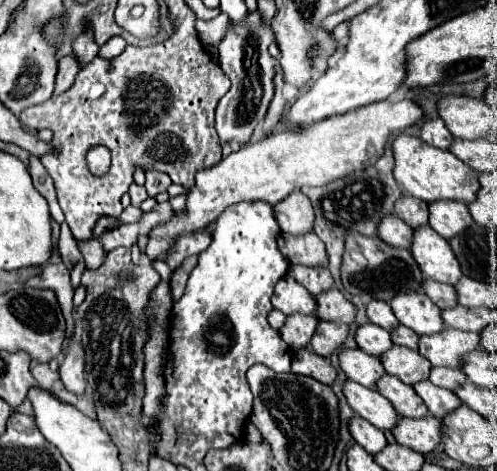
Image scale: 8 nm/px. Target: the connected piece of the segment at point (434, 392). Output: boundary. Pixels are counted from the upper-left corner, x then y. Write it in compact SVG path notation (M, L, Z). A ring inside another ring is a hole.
M429 380L425 382L417 382L415 384L415 392L417 396L427 404L429 412L435 418L443 418L447 412L455 410L457 406L461 406L461 400L455 398L455 394L451 390L445 388L437 388L435 384L431 384Z

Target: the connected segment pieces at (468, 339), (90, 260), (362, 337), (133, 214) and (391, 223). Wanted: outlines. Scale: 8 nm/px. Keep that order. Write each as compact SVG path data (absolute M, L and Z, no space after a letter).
M445 328L439 334L419 338L419 354L425 356L431 366L457 368L459 358L481 346L481 334Z
M89 240L89 250L83 242L79 242L83 248L85 248L85 268L99 268L103 264L103 258L105 258L105 250L101 246L99 240Z
M371 322L357 328L355 342L361 350L365 350L371 356L381 356L383 352L387 352L393 346L389 332L375 326L375 324L371 324Z
M129 206L123 210L123 214L117 218L117 224L115 226L121 226L121 224L129 224L129 222L137 222L141 218L141 208L135 208L135 206Z
M389 214L387 218L383 218L383 220L379 222L377 236L379 236L383 242L391 244L391 246L409 250L409 246L411 246L411 238L413 238L413 228L407 226L401 218Z

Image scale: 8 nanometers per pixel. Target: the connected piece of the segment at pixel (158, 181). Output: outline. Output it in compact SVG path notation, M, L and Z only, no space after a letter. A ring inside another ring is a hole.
M147 170L147 172L145 172L145 176L147 176L145 188L147 188L149 196L155 196L155 194L159 194L159 192L165 192L165 190L171 186L171 178L167 178L167 174Z

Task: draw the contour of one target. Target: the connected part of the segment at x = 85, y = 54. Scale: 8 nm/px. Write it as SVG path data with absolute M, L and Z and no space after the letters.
M83 30L83 34L79 34L79 38L75 38L73 52L75 52L75 56L79 58L81 64L91 62L91 58L97 56L97 50L99 50L99 46L91 38L91 30Z

